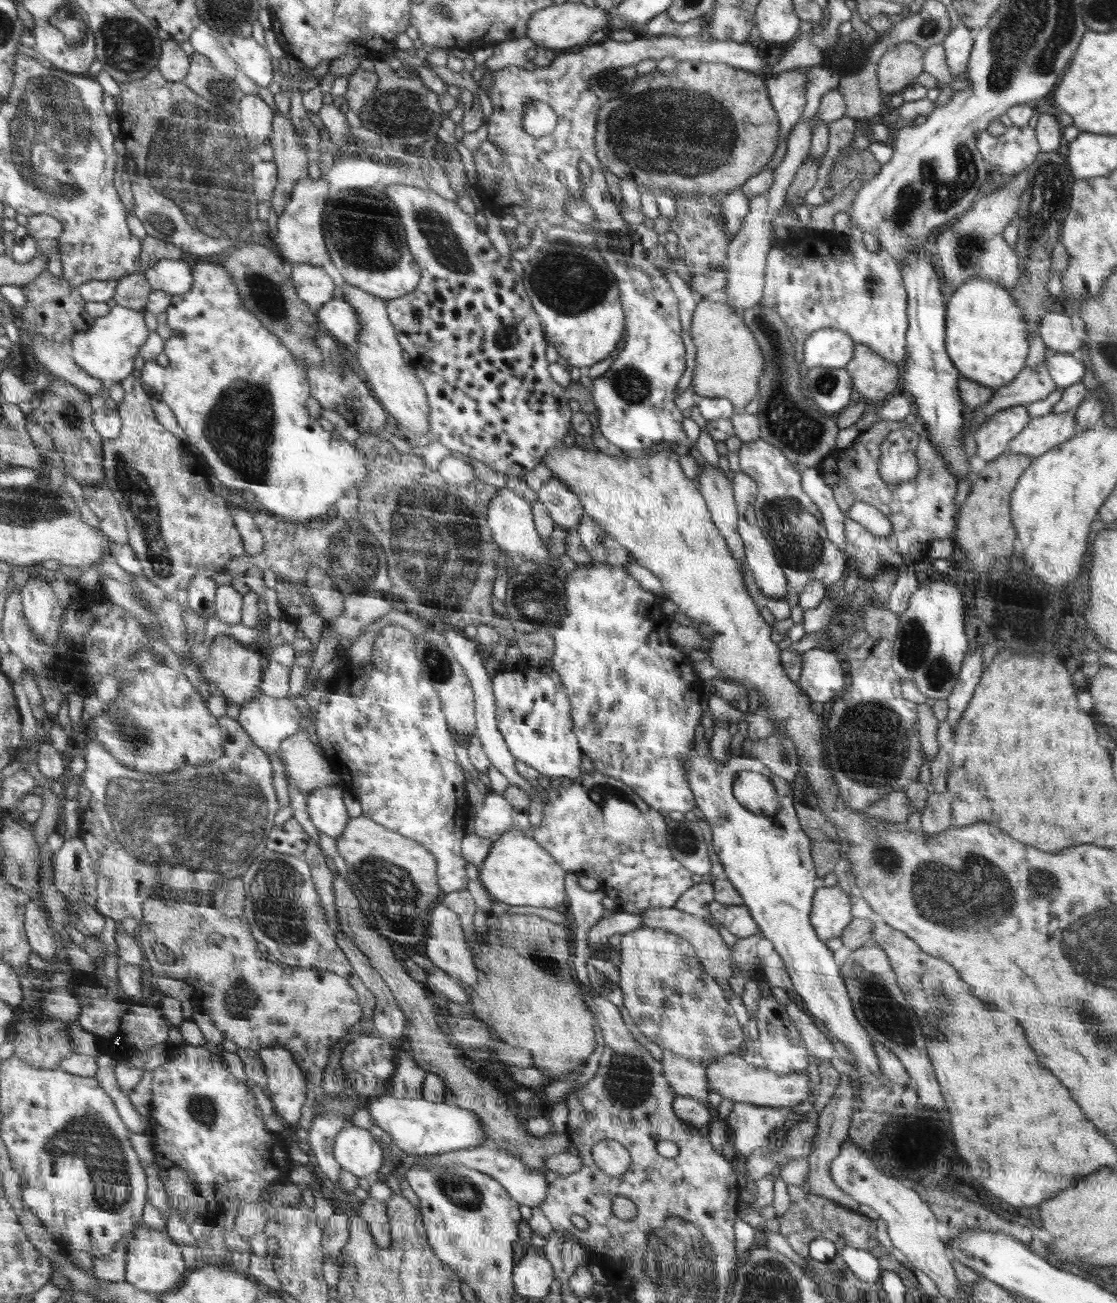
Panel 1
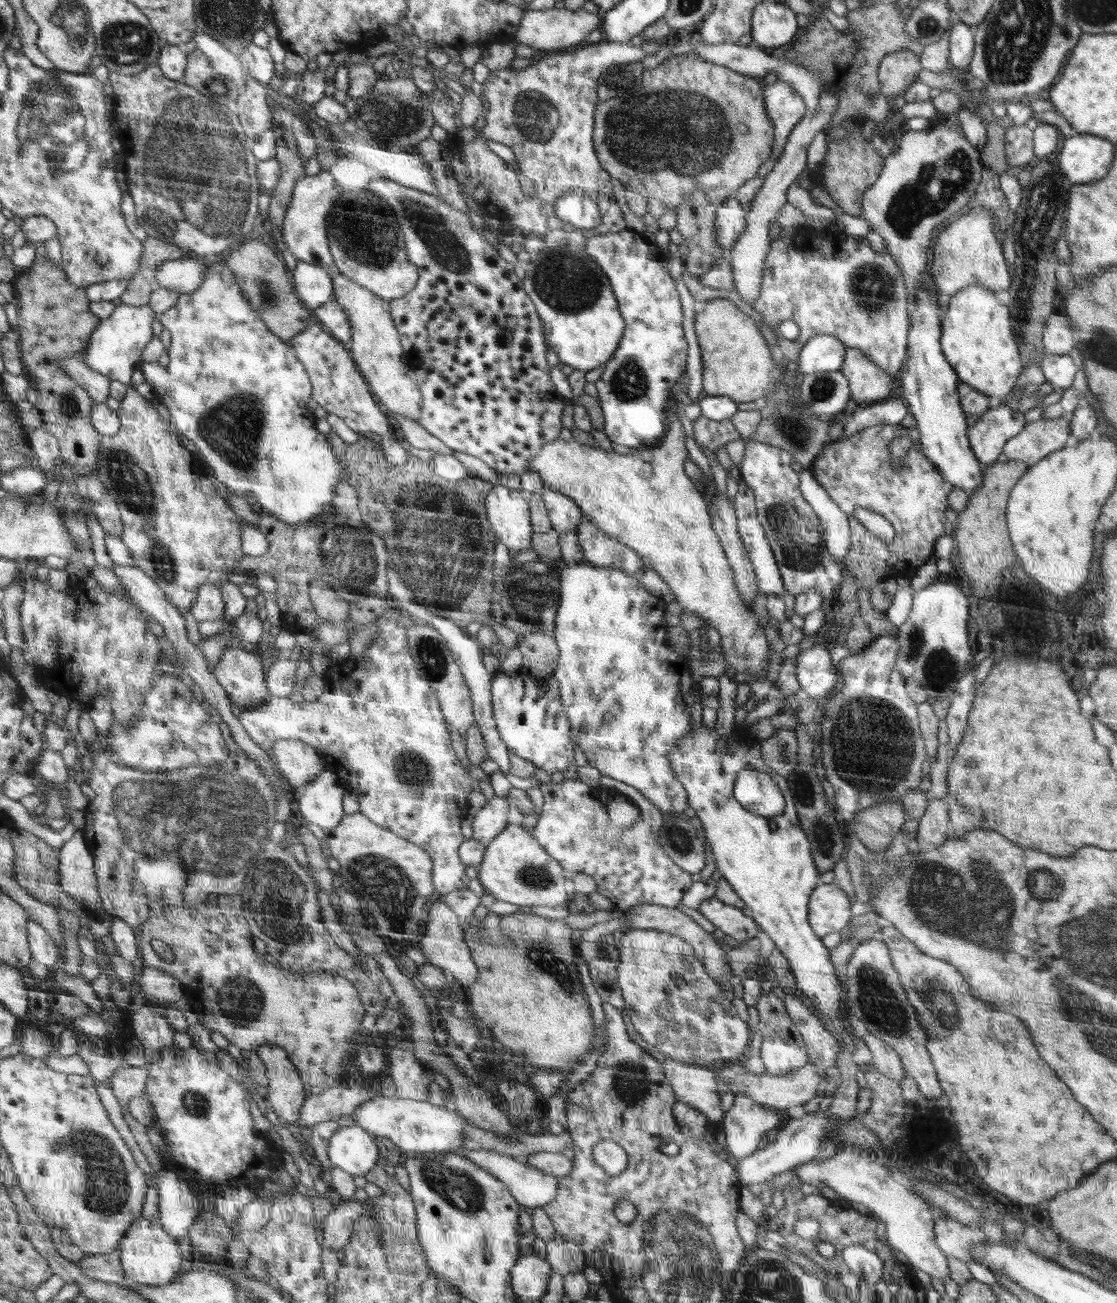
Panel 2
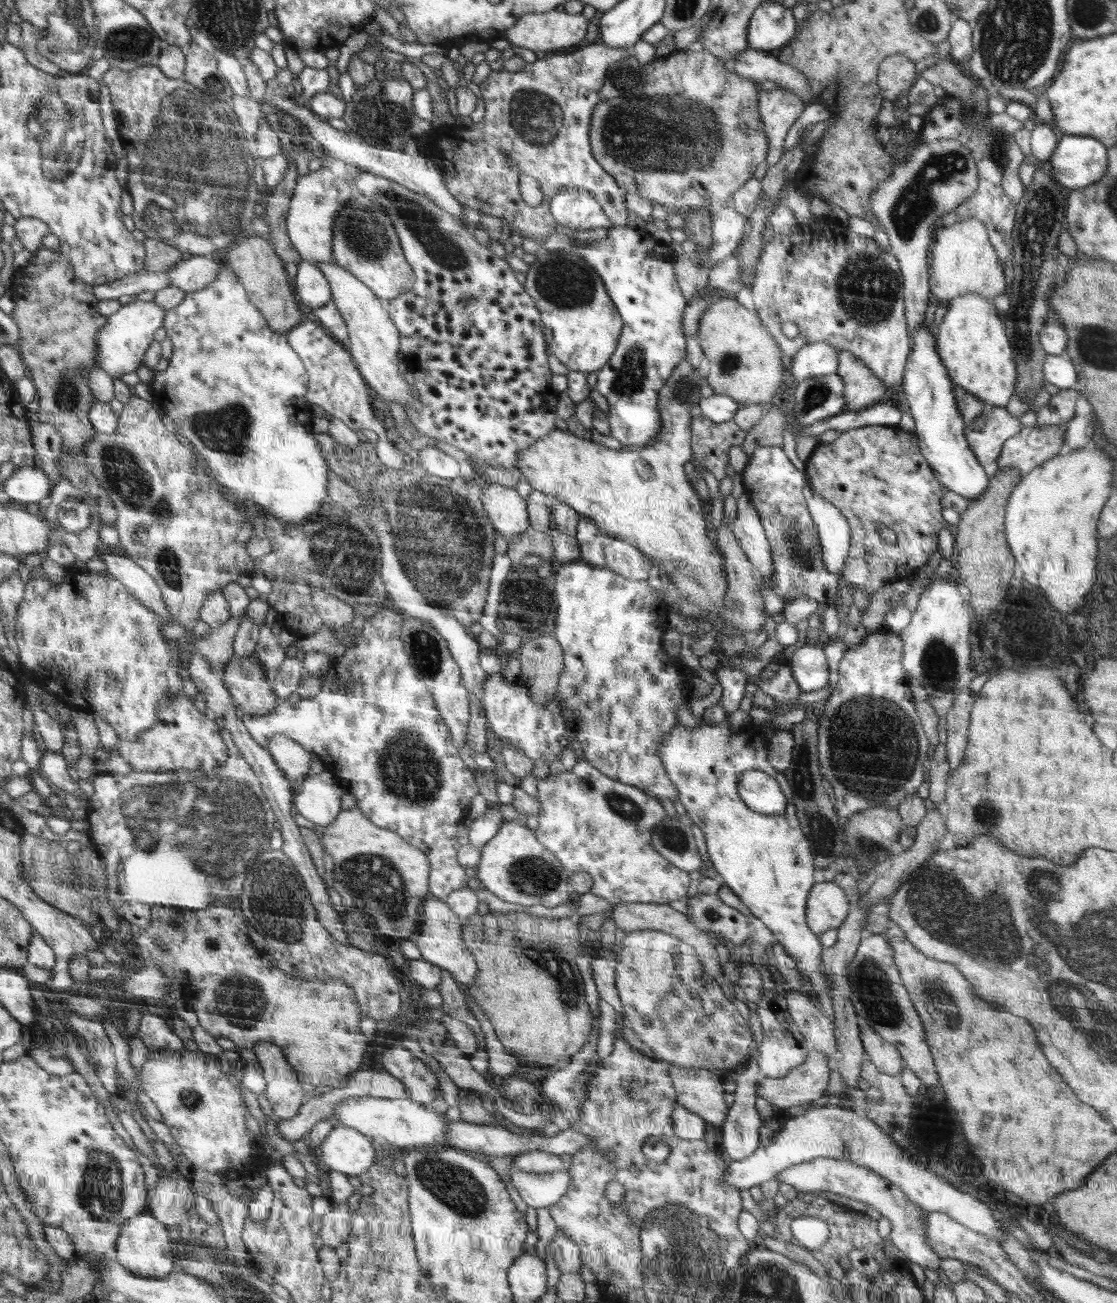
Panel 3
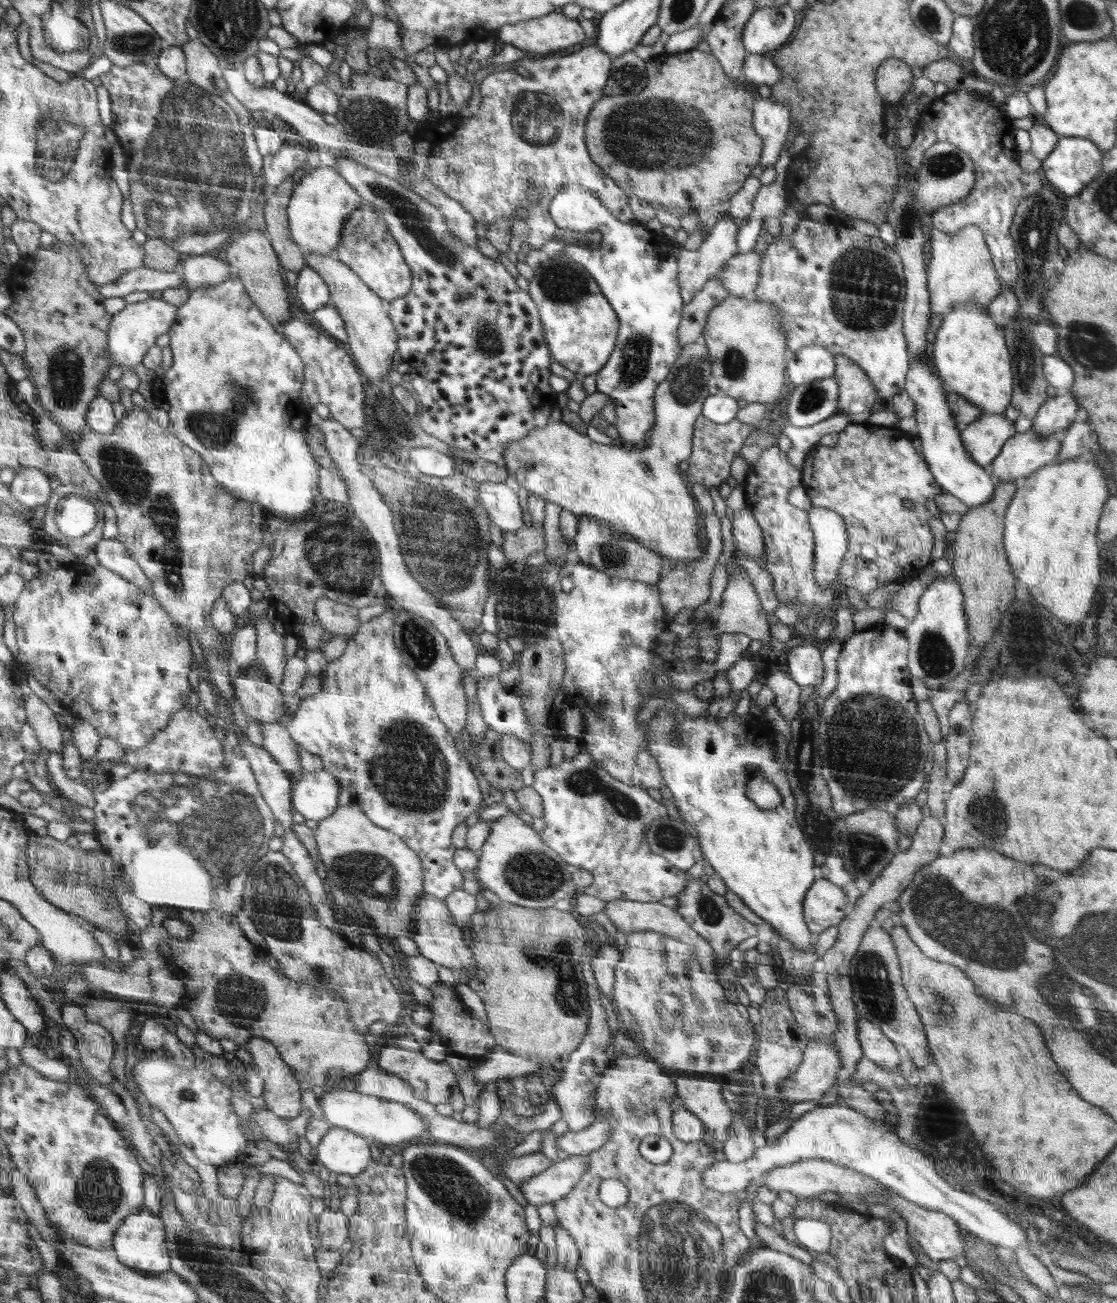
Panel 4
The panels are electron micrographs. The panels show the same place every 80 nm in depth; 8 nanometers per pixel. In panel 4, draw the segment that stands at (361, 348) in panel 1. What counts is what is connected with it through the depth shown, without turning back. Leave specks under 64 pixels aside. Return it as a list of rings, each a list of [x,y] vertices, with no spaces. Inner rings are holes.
[[[308,253],[305,255],[305,264],[313,268],[329,285],[331,303],[341,313],[348,329],[348,346],[352,351],[352,360],[371,382],[380,385],[382,378],[392,370],[392,357],[398,350],[397,342],[400,339],[392,318],[382,309],[382,299],[334,253]]]

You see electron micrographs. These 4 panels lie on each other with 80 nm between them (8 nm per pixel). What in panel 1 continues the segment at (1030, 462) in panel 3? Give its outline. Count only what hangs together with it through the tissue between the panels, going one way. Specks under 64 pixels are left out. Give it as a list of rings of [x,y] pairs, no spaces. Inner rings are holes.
[[[1074,411],[1062,414],[1052,412],[1042,417],[1034,417],[1025,430],[1010,442],[1007,452],[1038,458],[1052,448],[1065,443],[1074,436],[1075,432]]]

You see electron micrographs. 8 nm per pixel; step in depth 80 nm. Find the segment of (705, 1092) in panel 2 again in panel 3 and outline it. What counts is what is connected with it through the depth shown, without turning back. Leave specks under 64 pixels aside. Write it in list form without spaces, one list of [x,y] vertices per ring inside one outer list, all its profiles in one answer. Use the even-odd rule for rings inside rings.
[[[669,1065],[669,1075],[677,1092],[677,1106],[701,1116],[707,1123],[722,1128],[729,1107],[724,1097],[723,1076],[705,1069]]]

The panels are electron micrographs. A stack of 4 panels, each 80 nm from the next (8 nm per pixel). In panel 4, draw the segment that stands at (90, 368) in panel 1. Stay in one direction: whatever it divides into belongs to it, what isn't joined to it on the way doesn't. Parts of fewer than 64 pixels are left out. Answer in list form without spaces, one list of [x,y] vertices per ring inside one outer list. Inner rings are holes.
[[[151,297],[145,301],[132,303],[120,314],[116,314],[110,329],[110,360],[113,364],[121,364],[122,368],[133,369],[144,362],[144,356],[158,338],[164,333],[170,333],[178,321],[179,306],[163,298]]]

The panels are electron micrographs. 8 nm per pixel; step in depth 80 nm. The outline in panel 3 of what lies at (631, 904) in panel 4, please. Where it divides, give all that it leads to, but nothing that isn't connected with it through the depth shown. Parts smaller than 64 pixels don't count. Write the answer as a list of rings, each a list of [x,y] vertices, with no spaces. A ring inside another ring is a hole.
[[[618,903],[617,905],[612,906],[611,918],[614,919],[616,926],[620,928],[620,930],[624,930],[626,933],[630,931],[654,929],[670,933],[672,936],[680,937],[682,941],[693,945],[693,948],[697,951],[698,959],[702,964],[705,964],[706,972],[709,972],[712,976],[722,976],[720,964],[716,962],[718,956],[716,956],[716,948],[714,948],[712,940],[710,940],[710,938],[704,934],[704,931],[698,928],[693,921],[690,921],[687,915],[672,909],[669,904]]]

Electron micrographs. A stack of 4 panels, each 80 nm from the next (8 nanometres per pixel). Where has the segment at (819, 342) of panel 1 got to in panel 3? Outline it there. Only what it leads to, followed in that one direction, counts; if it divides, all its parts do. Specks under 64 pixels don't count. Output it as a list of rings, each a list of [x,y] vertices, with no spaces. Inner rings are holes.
[[[828,343],[806,345],[793,356],[792,376],[798,383],[812,376],[829,375],[837,372],[840,352]]]

